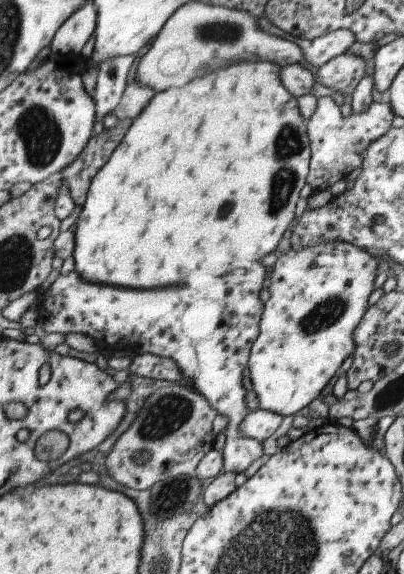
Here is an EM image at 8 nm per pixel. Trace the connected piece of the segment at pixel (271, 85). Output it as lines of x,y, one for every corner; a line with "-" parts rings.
245,61
227,69
213,71
197,81
191,81
181,89
173,86
165,91
155,92
145,109
132,120
131,127
127,129
123,141
115,147
109,161
92,179
82,212
76,221
74,270
81,275
85,283
111,285
123,289
159,289
183,285
189,283
197,271
209,269
213,273
213,261
233,261
233,265
235,261
243,261
245,265
245,261
261,261
277,249
279,241
292,229
297,219
295,206
300,198
299,191
306,183
311,159
307,123
299,111
297,98
283,87
279,79
281,68
271,61

